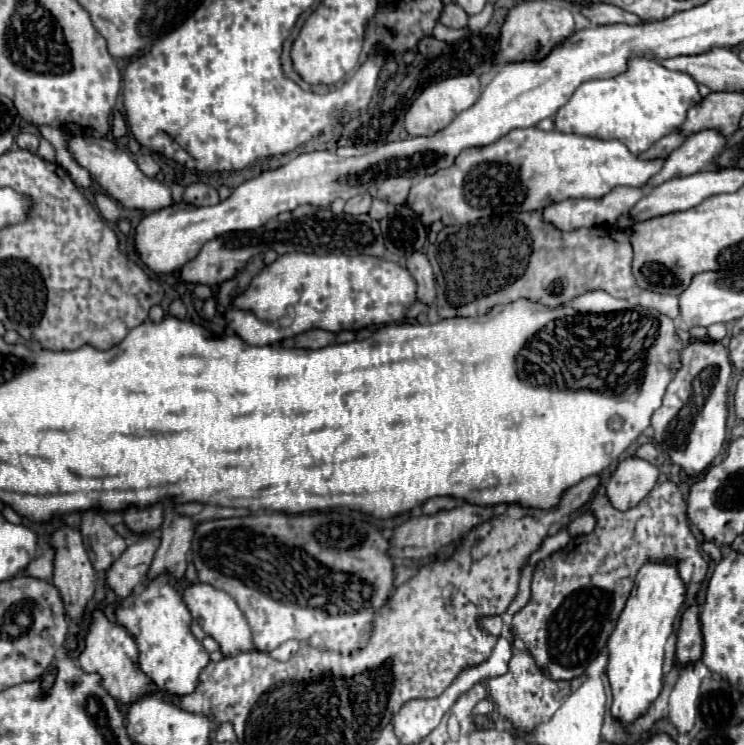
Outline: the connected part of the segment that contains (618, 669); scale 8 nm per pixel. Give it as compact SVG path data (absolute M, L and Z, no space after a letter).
M645 564L637 578L635 588L623 608L613 634L607 640L607 678L611 684L613 704L611 716L623 728L633 724L647 712L651 702L663 688L663 648L673 632L673 622L685 600L685 584L673 564Z

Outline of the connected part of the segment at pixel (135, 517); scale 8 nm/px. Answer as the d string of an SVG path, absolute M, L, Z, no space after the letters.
M161 504L149 506L145 510L127 508L127 512L125 512L125 526L137 536L155 532L161 526L161 522L163 522L163 506Z

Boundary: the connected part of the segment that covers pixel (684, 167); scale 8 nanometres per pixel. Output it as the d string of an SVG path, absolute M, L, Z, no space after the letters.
M703 130L685 138L683 146L679 146L665 158L663 168L659 170L659 174L655 174L655 178L651 178L651 182L647 182L647 188L655 188L677 176L689 176L705 170L715 160L715 156L723 152L723 148L725 138L715 130Z

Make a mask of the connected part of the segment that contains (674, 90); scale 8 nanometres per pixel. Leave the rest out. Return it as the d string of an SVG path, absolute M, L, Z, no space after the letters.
M631 58L629 70L609 78L609 80L591 80L585 82L569 102L557 112L555 126L565 134L583 134L601 140L619 140L631 154L641 154L649 150L659 138L675 132L687 110L701 102L695 80L677 70L669 70L653 58Z

